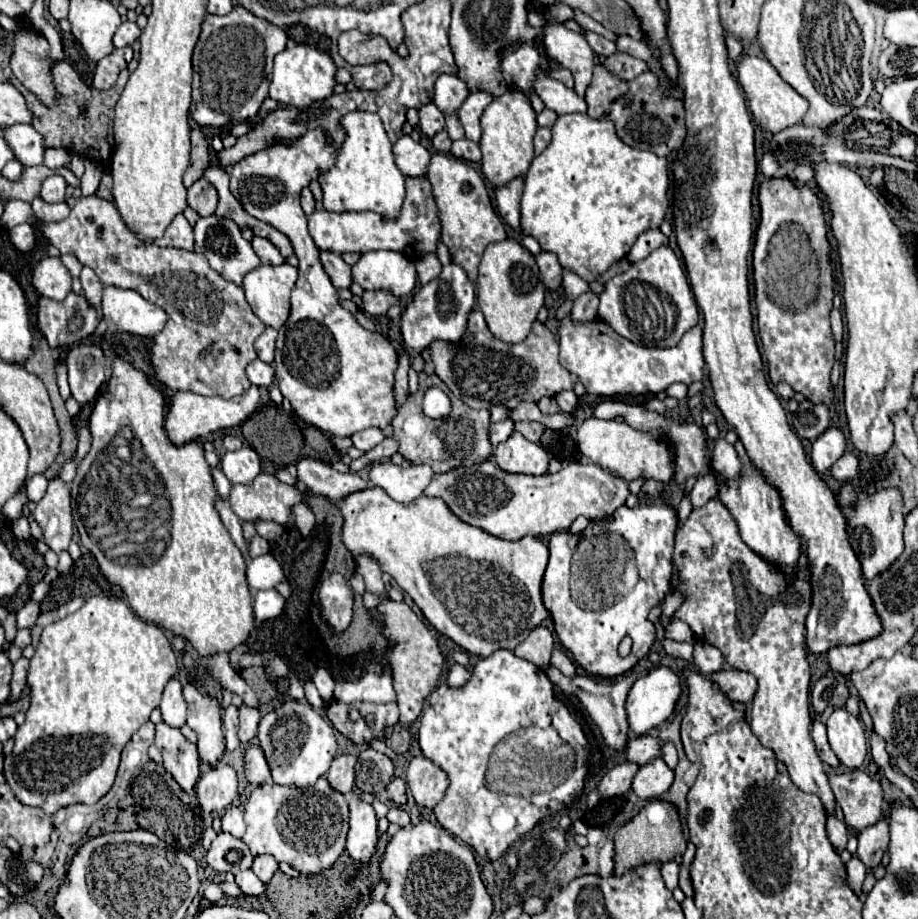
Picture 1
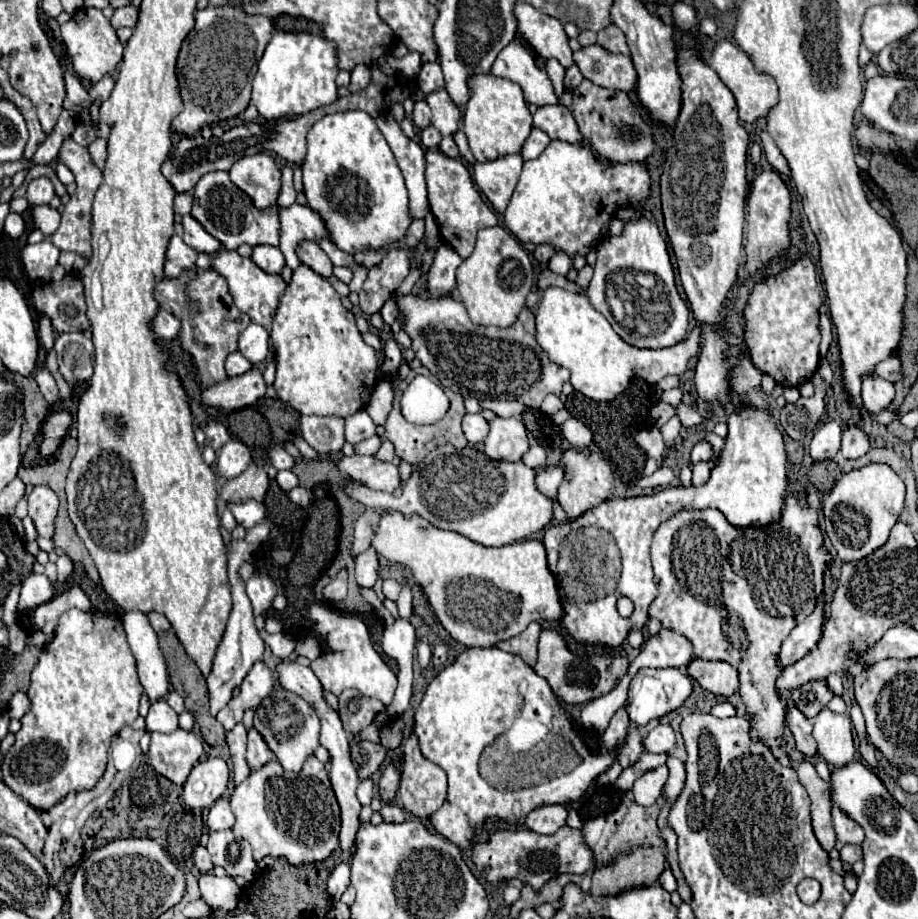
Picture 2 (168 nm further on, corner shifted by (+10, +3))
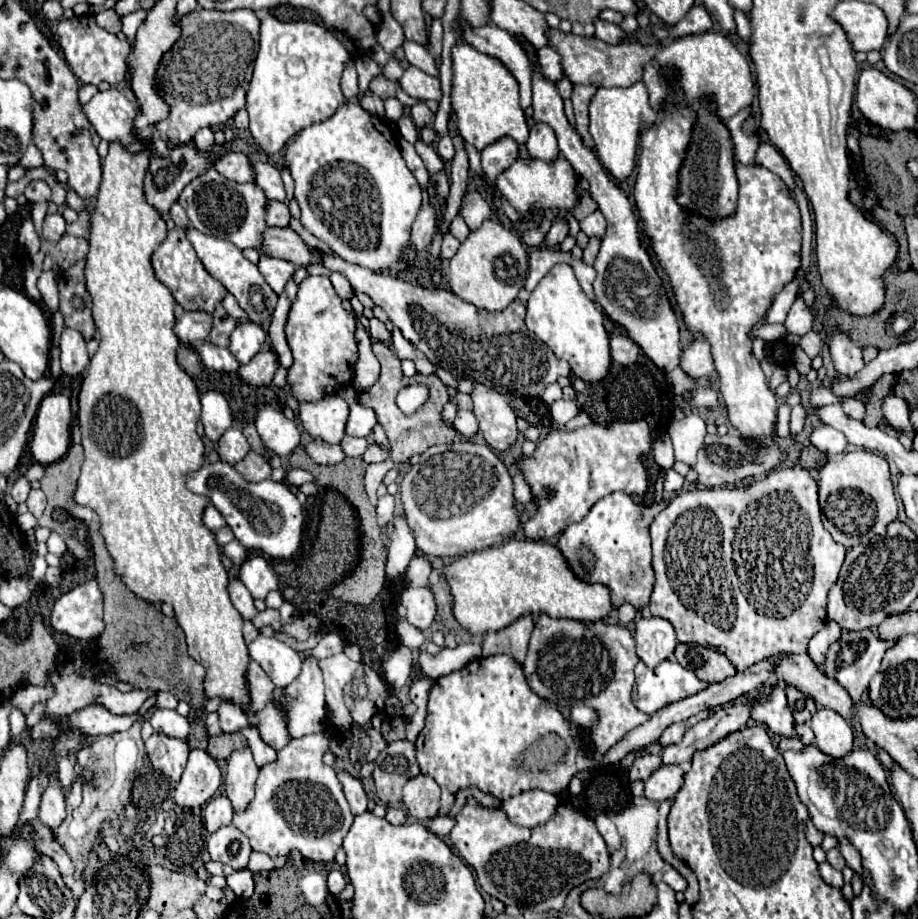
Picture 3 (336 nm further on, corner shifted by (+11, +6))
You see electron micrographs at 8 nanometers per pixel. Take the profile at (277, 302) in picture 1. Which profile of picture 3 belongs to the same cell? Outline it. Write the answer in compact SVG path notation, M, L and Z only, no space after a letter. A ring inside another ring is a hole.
M186 227L184 229L188 241L192 243L194 251L198 253L198 259L204 263L206 271L216 279L220 281L240 303L240 307L250 315L250 319L254 323L262 323L266 321L272 313L274 313L274 307L276 307L276 293L270 289L270 285L264 281L262 273L258 271L258 267L254 263L250 263L240 249L236 249L230 241L224 241L224 239L218 239L218 237L212 237L212 235L204 235L200 233L198 229L194 227Z

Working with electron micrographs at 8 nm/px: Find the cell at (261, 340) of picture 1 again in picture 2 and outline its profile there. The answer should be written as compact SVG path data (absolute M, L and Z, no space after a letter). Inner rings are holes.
M251 322L247 330L239 336L239 352L251 362L261 364L269 354L269 332L261 326Z

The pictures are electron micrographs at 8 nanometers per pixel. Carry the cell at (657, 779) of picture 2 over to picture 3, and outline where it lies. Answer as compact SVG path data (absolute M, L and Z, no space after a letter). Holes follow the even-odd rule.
M662 765L644 783L644 795L652 801L674 799L684 785L684 771L678 765Z

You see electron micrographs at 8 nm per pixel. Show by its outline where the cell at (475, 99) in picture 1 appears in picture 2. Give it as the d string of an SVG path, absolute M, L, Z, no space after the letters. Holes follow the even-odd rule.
M445 90L433 92L427 96L427 104L433 112L433 126L443 136L455 134L455 130L459 128L459 124L463 120L463 110L457 108L457 104L453 104L453 100L449 100L449 94Z

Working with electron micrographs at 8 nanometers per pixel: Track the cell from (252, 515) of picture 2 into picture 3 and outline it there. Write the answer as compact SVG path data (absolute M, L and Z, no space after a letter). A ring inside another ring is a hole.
M204 463L198 471L186 475L186 485L192 493L208 497L208 501L222 513L234 537L246 547L268 555L270 559L292 559L302 541L304 509L298 497L290 491L286 483L276 483L272 479L260 483L248 483L240 473L224 463Z

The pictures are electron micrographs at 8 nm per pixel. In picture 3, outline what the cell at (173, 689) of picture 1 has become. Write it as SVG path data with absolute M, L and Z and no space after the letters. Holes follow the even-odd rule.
M156 709L152 711L150 723L154 731L166 735L166 737L176 737L176 739L188 739L190 737L190 723L186 717L178 715L172 709Z

